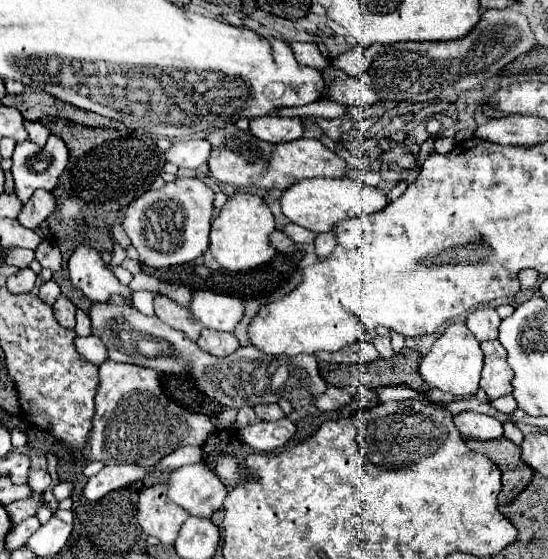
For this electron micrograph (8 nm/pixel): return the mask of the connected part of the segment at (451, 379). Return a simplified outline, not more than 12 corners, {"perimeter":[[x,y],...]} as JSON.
{"perimeter":[[453,323],[419,365],[443,393],[471,399],[483,353],[465,323]]}

